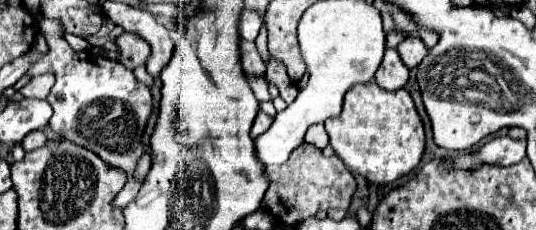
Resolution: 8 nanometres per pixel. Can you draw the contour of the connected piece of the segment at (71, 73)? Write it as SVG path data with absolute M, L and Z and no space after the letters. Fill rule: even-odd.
M42 16L38 22L38 32L46 38L50 52L38 58L38 62L34 62L34 66L30 66L26 74L34 76L54 72L56 76L56 84L50 92L50 106L54 108L50 128L62 138L92 150L104 162L122 168L128 174L126 186L122 188L122 192L118 192L116 200L112 202L114 208L124 208L142 186L142 182L132 178L132 172L136 168L138 158L144 154L142 132L152 112L152 94L148 86L138 82L134 74L120 62L108 60L88 50L74 52L64 40L64 26L58 20Z

